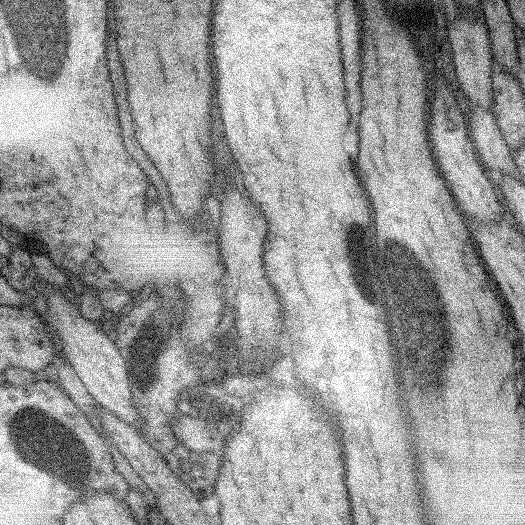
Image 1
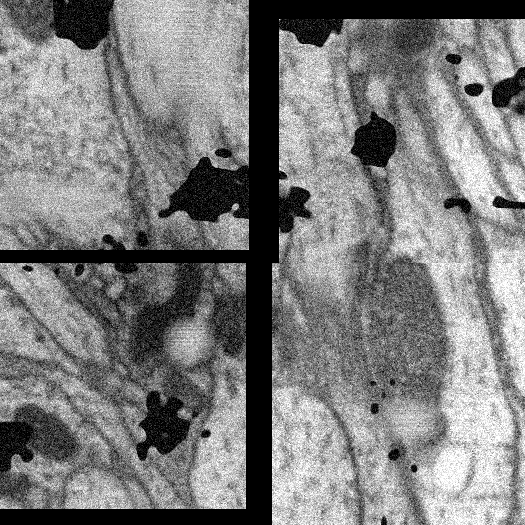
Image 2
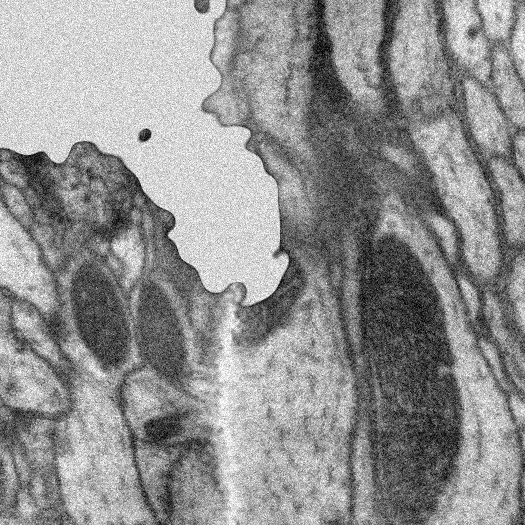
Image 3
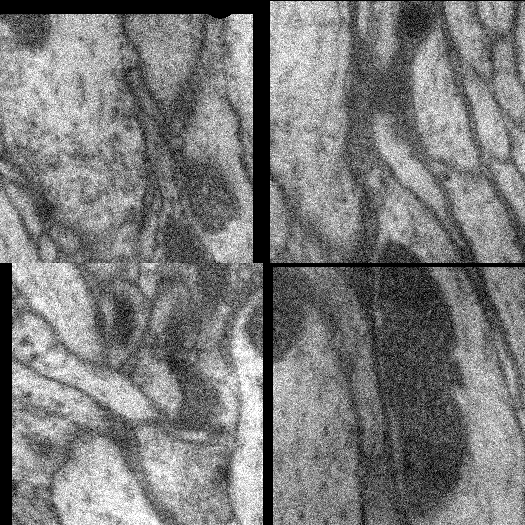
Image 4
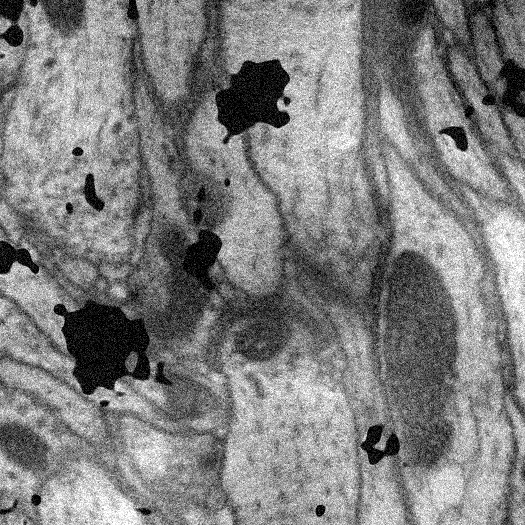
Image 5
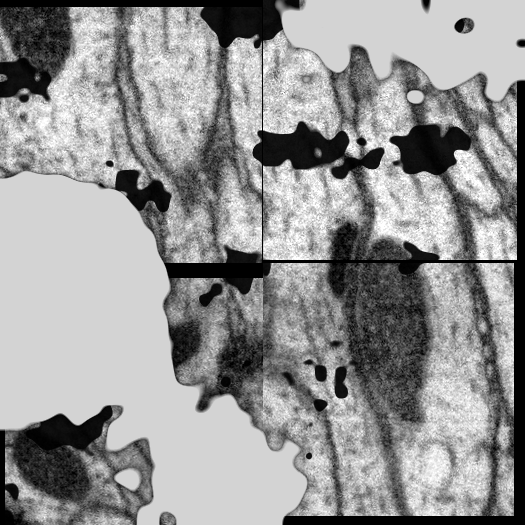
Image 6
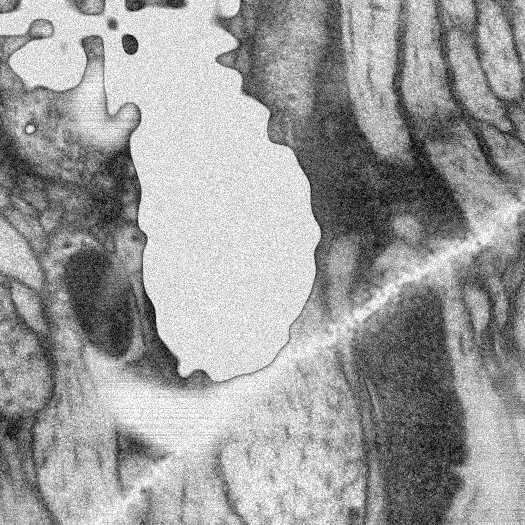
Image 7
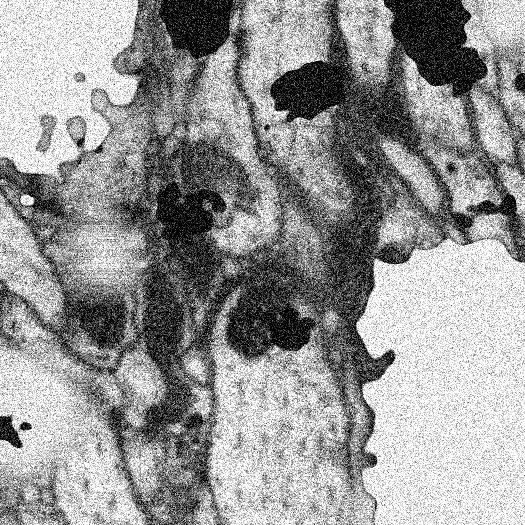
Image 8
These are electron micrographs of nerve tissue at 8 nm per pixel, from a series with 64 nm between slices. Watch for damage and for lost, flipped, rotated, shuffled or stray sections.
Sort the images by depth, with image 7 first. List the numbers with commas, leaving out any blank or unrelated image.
7, 3, 8, 4, 5, 2, 6, 1

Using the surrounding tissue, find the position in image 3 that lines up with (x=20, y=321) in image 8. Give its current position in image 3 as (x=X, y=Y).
(x=25, y=325)

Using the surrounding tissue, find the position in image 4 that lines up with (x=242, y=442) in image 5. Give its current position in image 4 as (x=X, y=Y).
(x=249, y=461)

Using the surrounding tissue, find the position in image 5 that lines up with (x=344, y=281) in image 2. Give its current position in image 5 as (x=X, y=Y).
(x=362, y=300)

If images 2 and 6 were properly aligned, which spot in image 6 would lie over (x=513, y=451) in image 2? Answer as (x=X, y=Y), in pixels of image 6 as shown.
(x=494, y=453)

